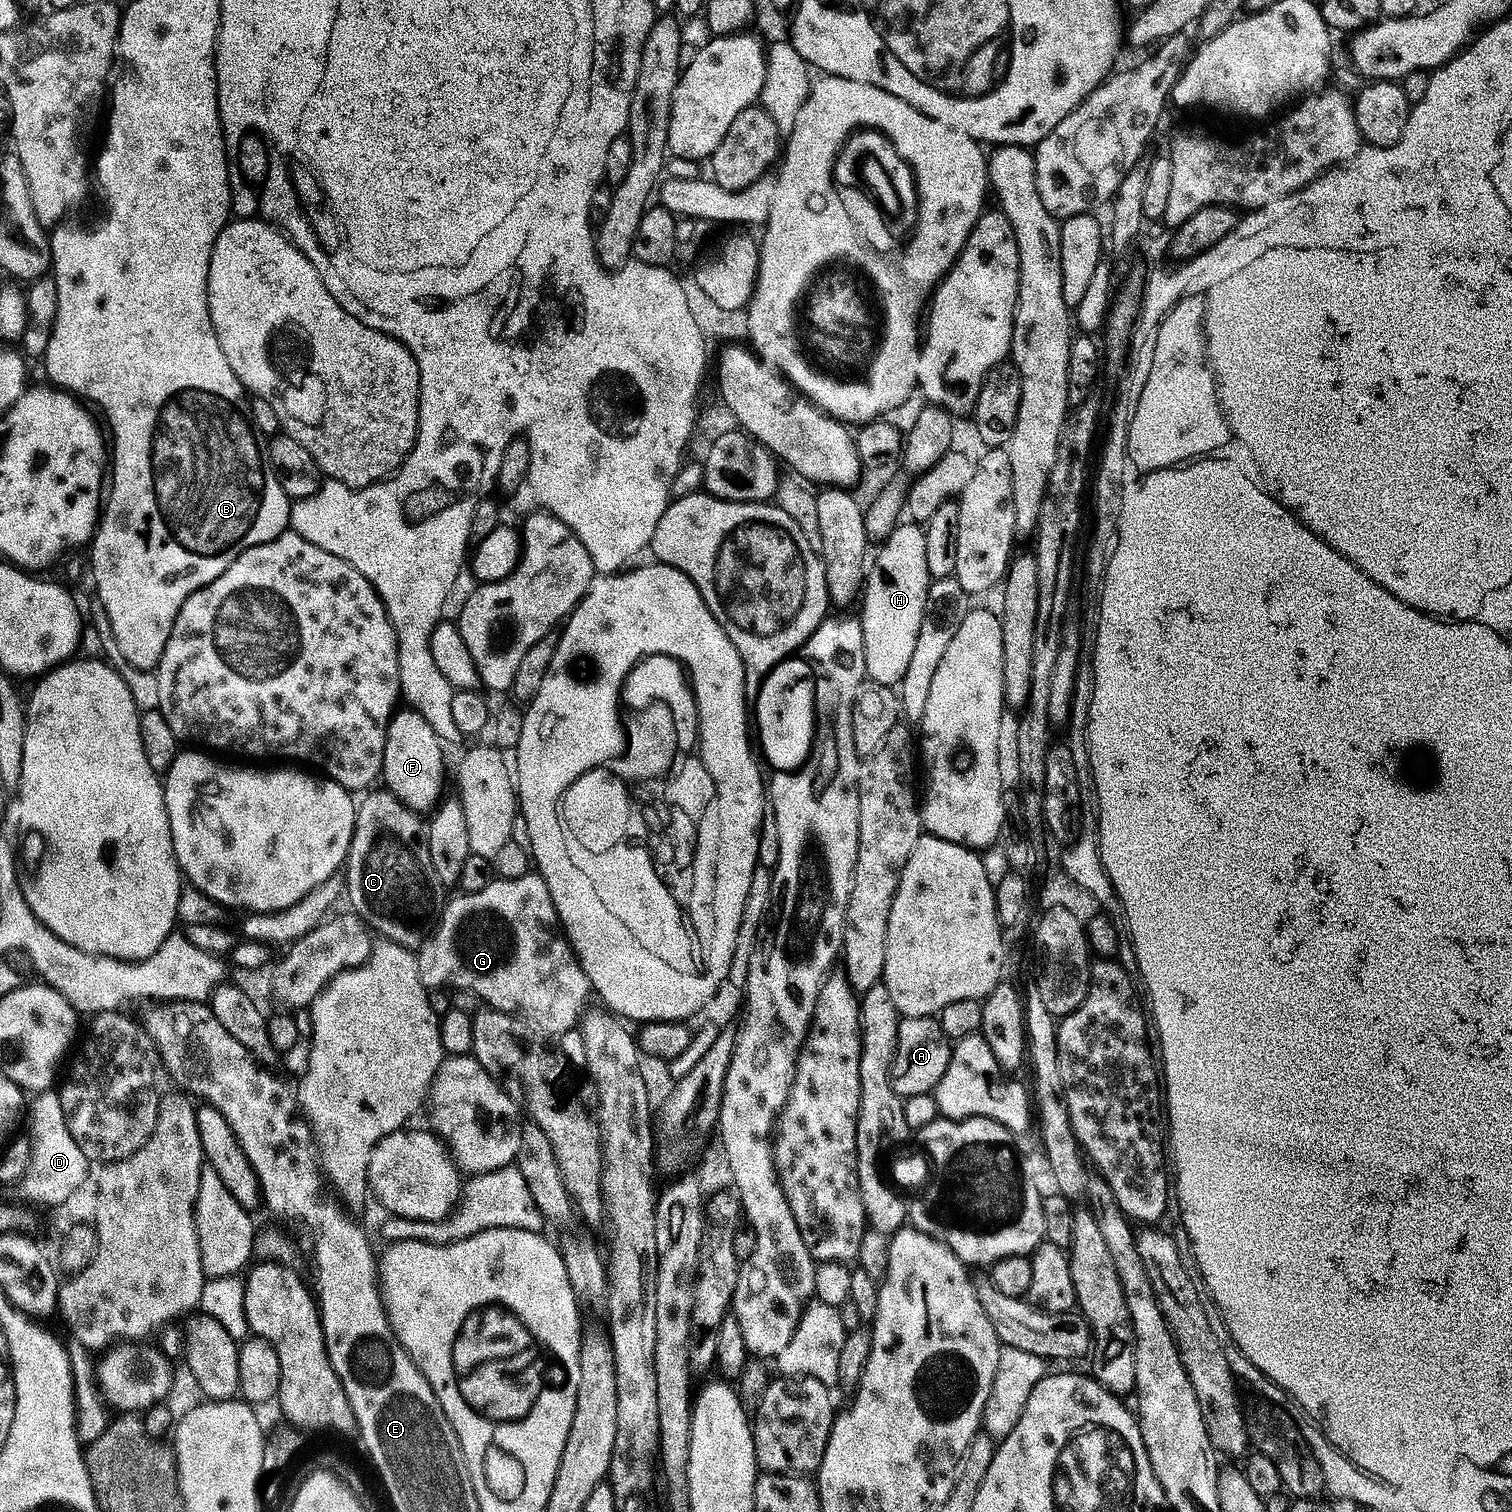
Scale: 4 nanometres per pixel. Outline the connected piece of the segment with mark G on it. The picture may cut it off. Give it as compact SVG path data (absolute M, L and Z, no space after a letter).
M538 874L517 880L496 878L478 893L459 895L443 905L434 935L419 949L420 977L425 988L470 991L489 1009L521 1017L549 1037L561 1038L568 1032L576 1032L589 1007L588 999L594 996L592 983L564 934L554 898L550 898L543 878Z

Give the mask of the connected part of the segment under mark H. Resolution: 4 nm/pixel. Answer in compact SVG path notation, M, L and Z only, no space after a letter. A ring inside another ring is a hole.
M901 523L896 531L883 541L881 548L884 549L881 550L876 565L873 568L871 565L866 576L866 587L862 592L864 616L859 617L859 622L864 631L864 657L868 667L867 679L874 684L896 688L903 684L906 670L910 670L910 662L913 661L914 650L917 649L919 631L922 630L924 611L927 608L930 575L927 568L925 529L919 523Z

